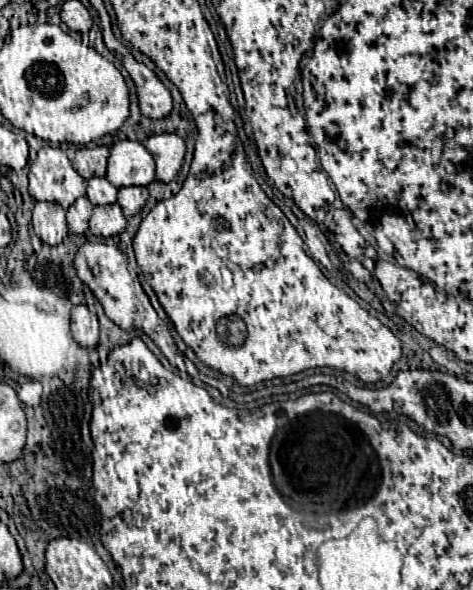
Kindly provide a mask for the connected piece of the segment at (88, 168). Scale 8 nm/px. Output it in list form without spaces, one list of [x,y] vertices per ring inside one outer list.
[[[81,146],[75,154],[73,166],[85,180],[89,180],[91,176],[105,176],[107,158],[109,158],[107,146],[93,146],[93,148]]]

